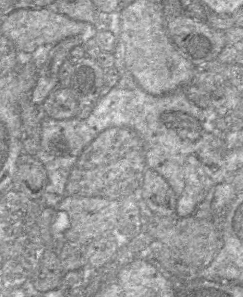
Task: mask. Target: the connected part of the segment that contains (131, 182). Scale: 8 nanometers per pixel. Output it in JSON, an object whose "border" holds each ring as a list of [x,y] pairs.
{"border":[[[108,128],[101,132],[79,156],[70,172],[66,195],[120,200],[133,194],[142,185],[147,168],[143,142],[138,134],[129,128]]]}

